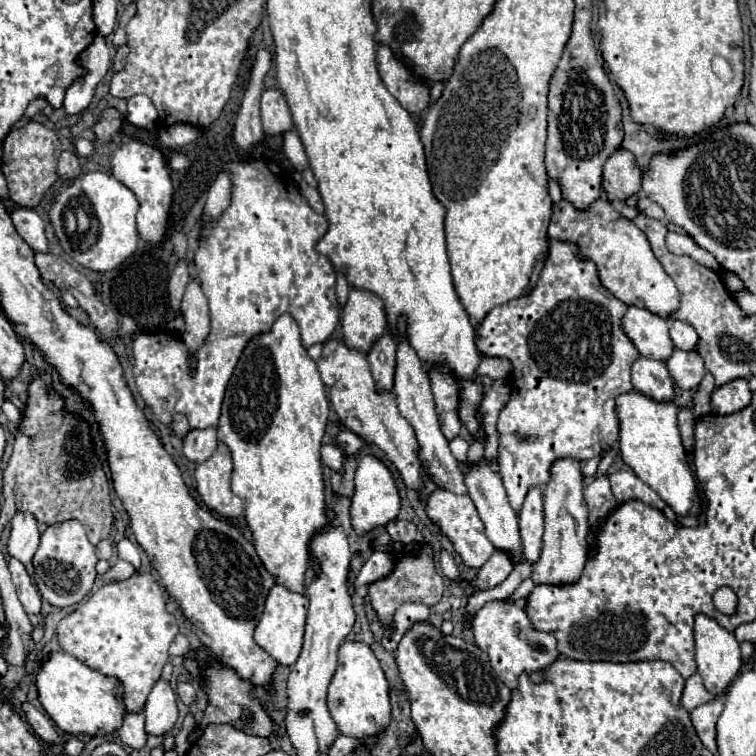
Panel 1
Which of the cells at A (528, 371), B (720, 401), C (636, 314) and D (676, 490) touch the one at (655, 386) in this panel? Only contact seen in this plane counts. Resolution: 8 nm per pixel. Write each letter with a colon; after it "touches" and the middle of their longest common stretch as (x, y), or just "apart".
A: touches (631, 373)
B: apart
C: touches (652, 358)
D: touches (651, 396)

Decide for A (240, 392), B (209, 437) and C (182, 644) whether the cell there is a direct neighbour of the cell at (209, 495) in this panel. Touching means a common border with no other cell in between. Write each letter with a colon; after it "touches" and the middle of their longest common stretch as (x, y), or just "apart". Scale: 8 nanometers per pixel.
A: touches (231, 476)
B: touches (209, 456)
C: apart

